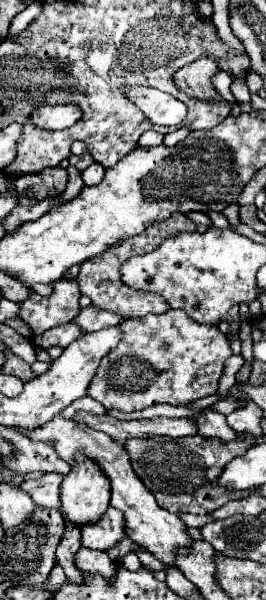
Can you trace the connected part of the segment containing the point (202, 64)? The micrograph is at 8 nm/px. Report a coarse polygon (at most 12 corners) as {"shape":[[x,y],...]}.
{"shape":[[203,56],[173,74],[177,90],[205,102],[221,100],[211,80],[221,68]]}

